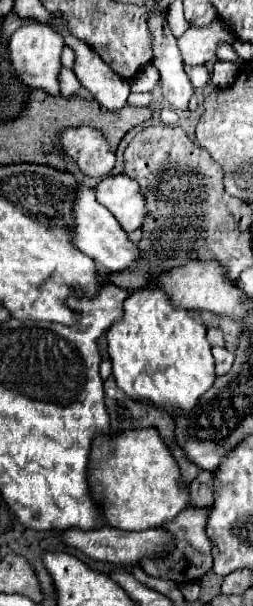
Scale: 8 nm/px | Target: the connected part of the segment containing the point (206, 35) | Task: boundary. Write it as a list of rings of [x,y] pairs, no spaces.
[[[214,20],[210,28],[188,28],[182,36],[178,38],[183,62],[188,66],[206,64],[216,58],[216,46],[218,42],[234,42],[230,38],[230,32],[226,26],[222,26],[220,20]]]

